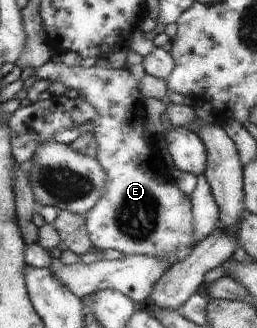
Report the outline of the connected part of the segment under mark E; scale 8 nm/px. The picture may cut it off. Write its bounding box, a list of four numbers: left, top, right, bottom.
[30,59,197,264]

